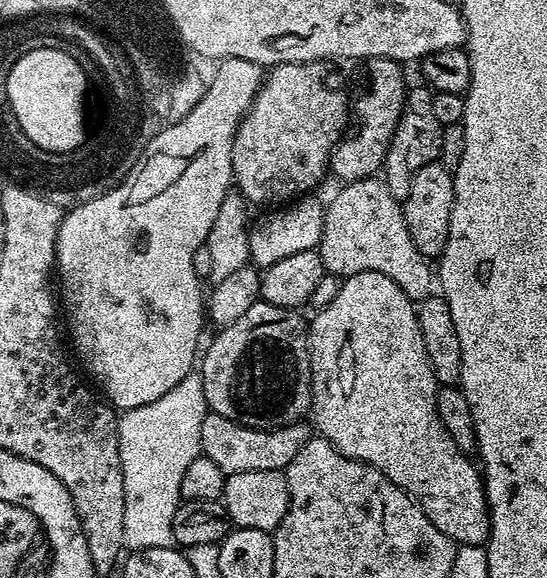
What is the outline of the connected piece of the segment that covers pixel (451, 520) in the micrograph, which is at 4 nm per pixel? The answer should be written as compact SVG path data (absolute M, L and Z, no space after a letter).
M362 271L358 275L343 278L336 298L327 307L315 310L314 316L316 318L308 325L308 354L312 368L312 408L310 413L311 416L316 416L315 432L326 438L342 455L355 461L365 461L378 471L382 471L382 475L386 475L386 479L390 479L395 485L402 487L402 491L411 495L412 500L420 506L420 510L428 516L430 523L434 523L434 527L438 527L438 531L442 531L442 535L446 535L456 542L457 546L483 546L492 531L492 519L488 516L488 500L484 494L484 479L481 470L474 464L473 458L460 450L458 443L454 443L450 431L446 431L446 427L442 427L442 419L438 419L436 414L436 390L438 388L436 376L432 370L430 359L426 355L426 343L422 343L422 331L418 327L418 319L416 318L416 305L405 295L404 288L398 283L394 283L394 279L390 279L378 271Z

